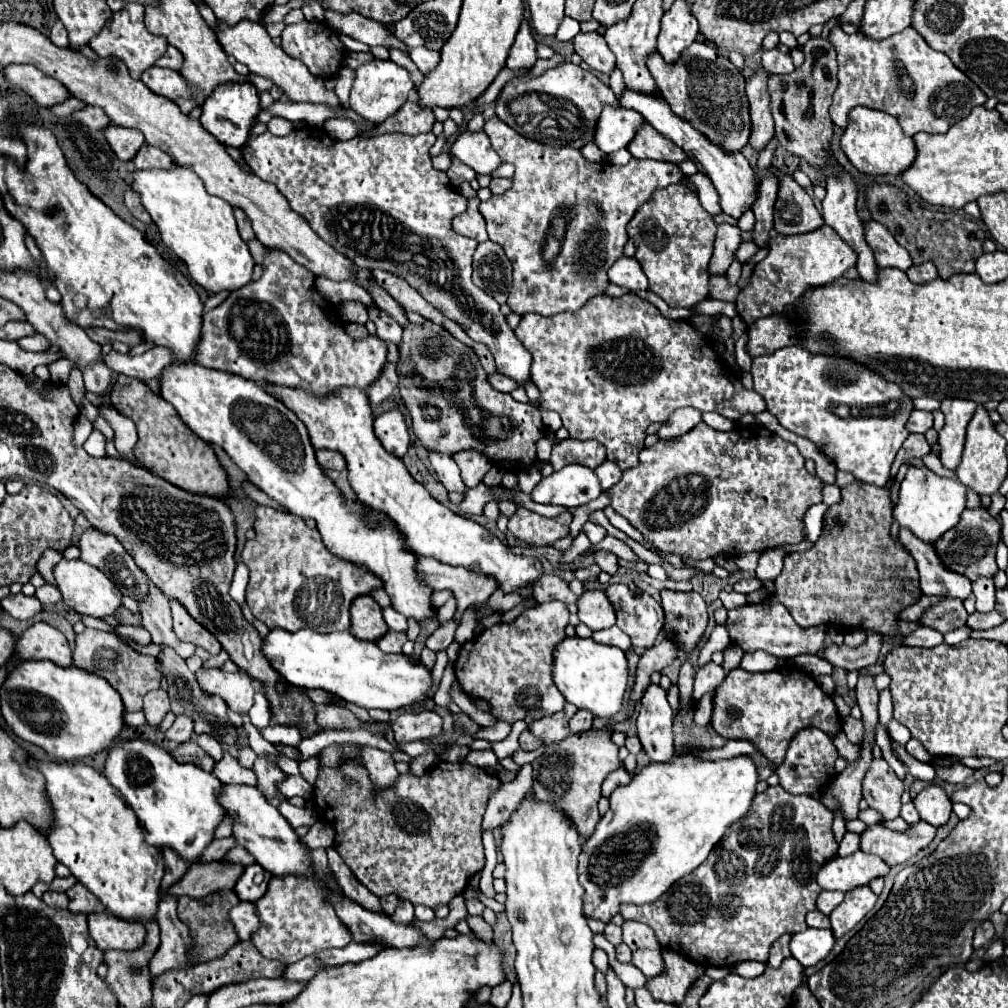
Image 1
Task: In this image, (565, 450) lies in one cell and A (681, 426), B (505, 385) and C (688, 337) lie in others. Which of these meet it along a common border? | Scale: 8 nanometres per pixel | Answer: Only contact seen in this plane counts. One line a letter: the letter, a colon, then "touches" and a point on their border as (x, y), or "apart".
A: apart
B: apart
C: touches (594, 440)

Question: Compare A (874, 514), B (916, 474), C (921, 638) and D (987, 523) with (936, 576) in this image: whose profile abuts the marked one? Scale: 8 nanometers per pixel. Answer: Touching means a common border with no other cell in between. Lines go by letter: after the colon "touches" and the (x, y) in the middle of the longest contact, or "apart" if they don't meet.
A: touches (914, 560)
B: touches (916, 536)
C: apart
D: touches (948, 567)

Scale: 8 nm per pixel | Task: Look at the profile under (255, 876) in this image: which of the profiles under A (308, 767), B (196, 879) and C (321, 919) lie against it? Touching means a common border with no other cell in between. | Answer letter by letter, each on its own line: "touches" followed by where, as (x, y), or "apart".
A: apart
B: touches (239, 878)
C: touches (266, 890)

